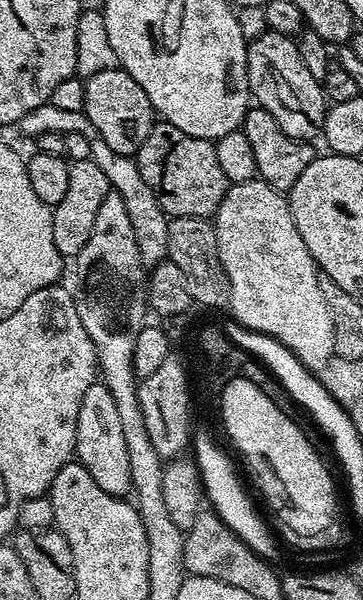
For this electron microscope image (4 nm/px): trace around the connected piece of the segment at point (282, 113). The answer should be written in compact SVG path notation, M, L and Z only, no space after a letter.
M269 30L247 46L247 81L256 106L267 109L287 137L302 141L316 140L323 132L327 98L322 80L311 77L307 61L299 57L297 39Z

